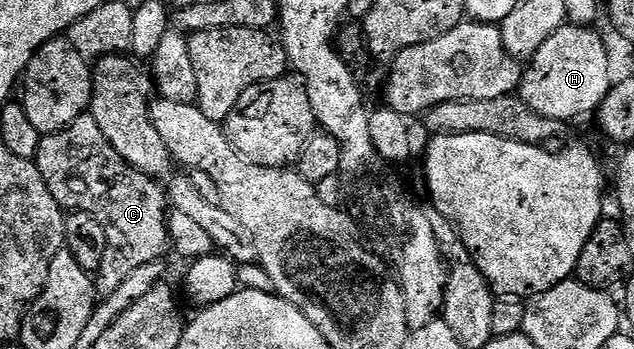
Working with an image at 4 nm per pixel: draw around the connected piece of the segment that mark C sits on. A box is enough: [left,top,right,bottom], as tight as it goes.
[33,113,171,295]

